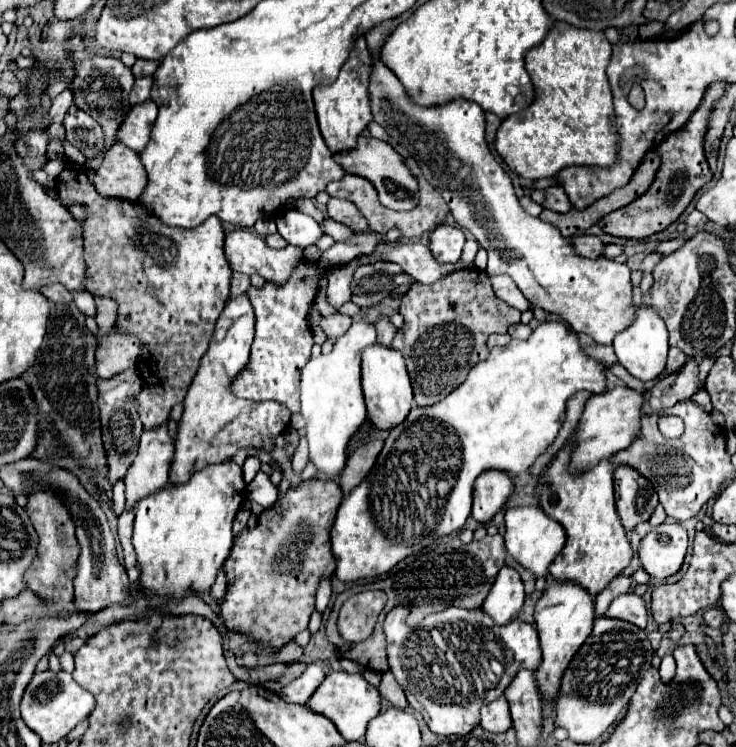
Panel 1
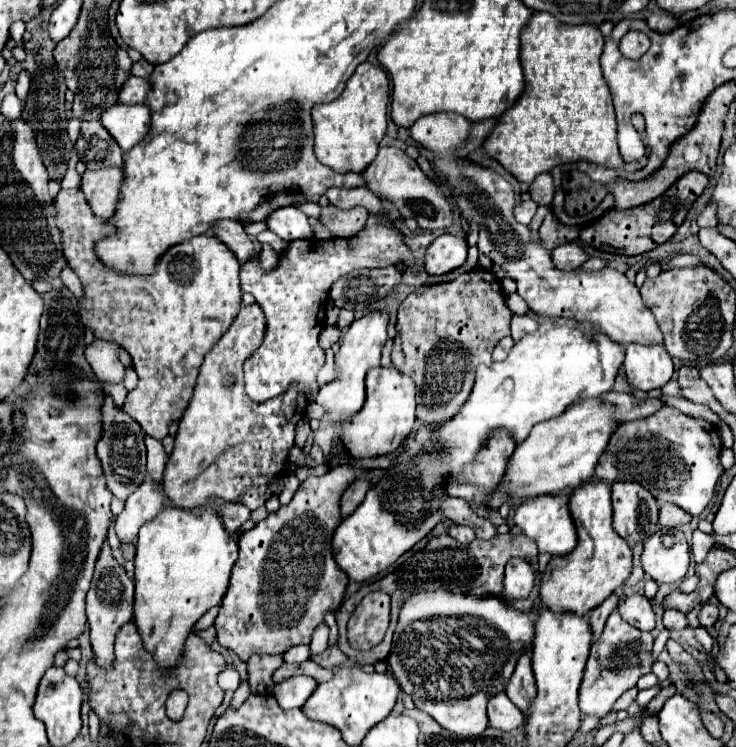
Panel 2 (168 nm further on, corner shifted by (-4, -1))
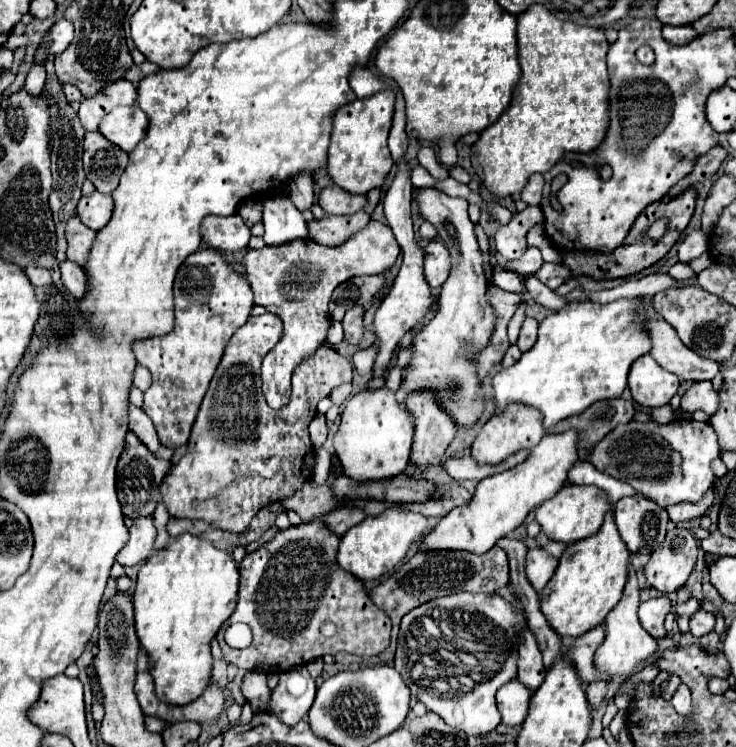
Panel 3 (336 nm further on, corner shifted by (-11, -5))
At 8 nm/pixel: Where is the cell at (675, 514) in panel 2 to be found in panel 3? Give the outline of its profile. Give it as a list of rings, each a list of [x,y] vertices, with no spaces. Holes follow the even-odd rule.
[[[713,490],[707,492],[707,498],[703,502],[697,502],[697,504],[673,504],[667,508],[669,512],[669,520],[673,524],[683,524],[683,522],[691,522],[691,520],[697,520],[701,516],[707,514],[707,508],[713,504]]]

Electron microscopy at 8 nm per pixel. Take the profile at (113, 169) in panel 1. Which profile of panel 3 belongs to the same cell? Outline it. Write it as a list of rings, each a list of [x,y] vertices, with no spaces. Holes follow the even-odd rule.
[[[95,190],[89,196],[83,196],[77,204],[79,218],[83,220],[85,226],[89,226],[93,230],[105,228],[105,224],[111,220],[111,212],[113,212],[111,194],[103,194],[99,190]]]

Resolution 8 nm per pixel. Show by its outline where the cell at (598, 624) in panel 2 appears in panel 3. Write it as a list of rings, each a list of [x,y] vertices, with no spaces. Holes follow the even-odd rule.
[[[603,624],[591,628],[589,632],[585,632],[583,636],[575,638],[571,644],[569,644],[569,654],[571,654],[571,660],[579,672],[579,678],[589,684],[589,682],[597,680],[603,680],[607,683],[611,682],[605,674],[601,674],[595,666],[593,666],[593,654],[595,650],[603,644],[603,638],[605,638],[605,628]]]

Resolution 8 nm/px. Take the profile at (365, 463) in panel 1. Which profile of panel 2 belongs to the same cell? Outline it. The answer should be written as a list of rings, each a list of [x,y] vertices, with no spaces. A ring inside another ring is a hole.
[[[358,478],[358,480],[344,492],[342,504],[340,504],[340,514],[342,514],[342,518],[346,518],[348,514],[352,514],[352,510],[354,510],[356,506],[360,506],[360,502],[364,500],[364,494],[368,492],[368,488],[370,488],[368,480],[366,480],[366,478]]]

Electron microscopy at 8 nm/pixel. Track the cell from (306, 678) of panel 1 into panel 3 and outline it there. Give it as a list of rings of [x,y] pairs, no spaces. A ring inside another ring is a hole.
[[[305,666],[281,672],[279,684],[271,694],[269,710],[291,726],[307,716],[315,700],[315,690],[315,680]]]

